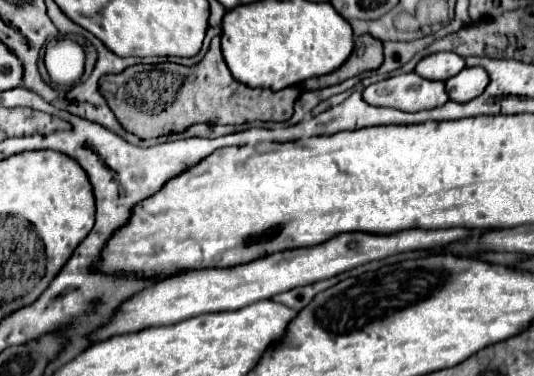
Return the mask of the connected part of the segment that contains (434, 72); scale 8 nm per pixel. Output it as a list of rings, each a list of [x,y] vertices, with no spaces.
[[[433,53],[421,59],[415,67],[415,73],[431,81],[447,81],[465,67],[465,59],[457,53]]]

